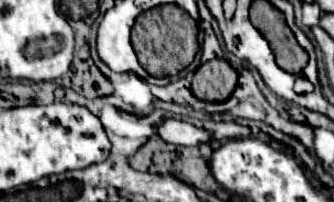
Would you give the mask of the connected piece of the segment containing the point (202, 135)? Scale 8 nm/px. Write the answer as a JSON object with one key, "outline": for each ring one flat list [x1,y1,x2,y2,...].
{"outline":[[165,120,159,128,157,134,163,136,163,140,171,144,183,144,183,146,195,146,201,142,209,142,209,132,203,128,195,128,191,124,179,122,179,120]]}

